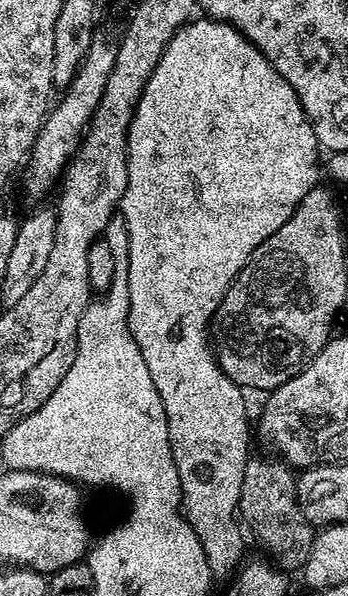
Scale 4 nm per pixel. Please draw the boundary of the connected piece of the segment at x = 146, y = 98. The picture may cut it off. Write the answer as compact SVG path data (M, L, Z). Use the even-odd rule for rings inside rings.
M201 16L190 20L178 30L177 35L167 44L155 72L151 72L151 80L143 88L143 96L133 113L129 129L129 175L127 188L119 203L119 218L125 221L125 234L129 237L129 275L127 284L131 292L131 308L129 309L129 331L139 344L139 352L143 352L143 361L147 363L147 372L151 372L151 381L163 400L163 408L167 416L169 443L173 449L175 468L179 472L181 485L181 509L195 536L199 536L199 544L203 544L205 559L214 579L221 580L234 573L242 565L245 554L245 538L242 523L239 521L237 505L241 499L243 472L251 457L249 451L249 414L245 411L245 398L242 387L236 386L223 372L217 363L217 356L211 345L211 323L227 288L235 280L235 276L247 264L249 257L297 211L297 206L318 185L317 150L319 143L308 116L297 99L295 88L279 76L279 72L259 52L254 42L249 41L235 26L224 20Z

